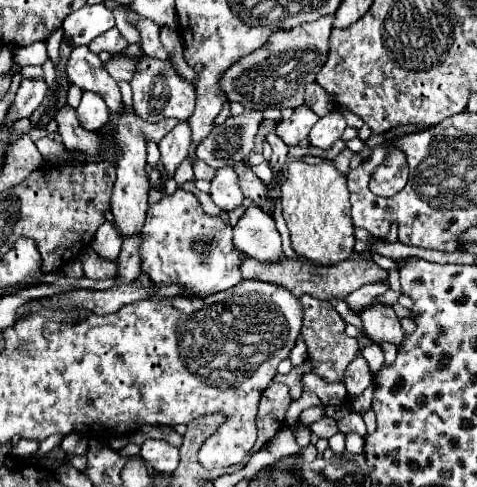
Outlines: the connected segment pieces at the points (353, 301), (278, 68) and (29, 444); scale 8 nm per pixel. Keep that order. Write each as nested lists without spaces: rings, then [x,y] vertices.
[[[376,281],[376,283],[368,283],[368,285],[362,285],[360,289],[352,291],[344,301],[350,305],[352,311],[356,309],[364,309],[364,305],[370,305],[372,299],[384,295],[386,291],[390,289],[388,281]]]
[[[324,15],[316,19],[314,23],[304,23],[296,29],[290,31],[276,31],[268,37],[268,41],[250,53],[248,57],[242,57],[224,73],[224,91],[228,93],[228,101],[238,101],[246,109],[282,109],[282,107],[300,107],[304,103],[304,87],[308,83],[316,81],[316,75],[324,67],[324,61],[328,59],[328,49],[330,49],[330,33],[332,33],[332,23],[334,15]]]
[[[20,439],[18,445],[12,447],[12,455],[18,457],[18,459],[24,459],[24,457],[30,457],[34,455],[38,449],[38,441],[28,441],[28,439]]]

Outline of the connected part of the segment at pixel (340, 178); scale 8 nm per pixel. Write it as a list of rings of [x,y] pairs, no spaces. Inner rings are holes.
[[[322,159],[316,165],[292,161],[286,167],[286,173],[288,175],[282,183],[282,215],[290,229],[294,251],[320,265],[334,265],[348,259],[356,237],[350,217],[350,193],[346,175],[340,173],[330,159]]]

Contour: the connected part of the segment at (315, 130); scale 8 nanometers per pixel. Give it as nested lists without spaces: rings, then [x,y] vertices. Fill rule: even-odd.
[[[330,111],[328,115],[320,117],[318,123],[310,131],[310,143],[320,149],[330,149],[336,139],[342,137],[346,129],[346,121],[340,111]]]

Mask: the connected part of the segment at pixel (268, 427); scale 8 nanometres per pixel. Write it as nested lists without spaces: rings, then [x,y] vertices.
[[[270,383],[258,405],[258,439],[254,451],[262,449],[284,425],[284,413],[292,397],[286,383]]]

